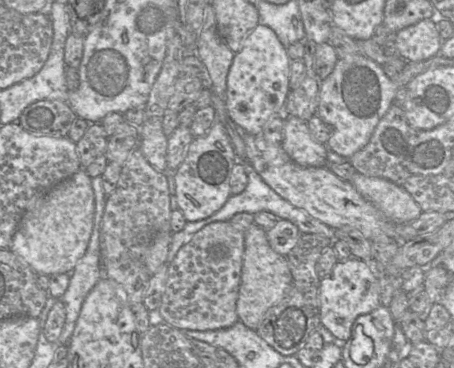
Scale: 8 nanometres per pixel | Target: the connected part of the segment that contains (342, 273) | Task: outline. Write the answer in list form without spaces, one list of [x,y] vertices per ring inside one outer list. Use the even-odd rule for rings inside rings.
[[[351,257],[338,261],[332,272],[320,280],[320,320],[335,337],[347,341],[354,321],[360,315],[377,309],[380,303],[380,285],[375,269],[369,263]]]

